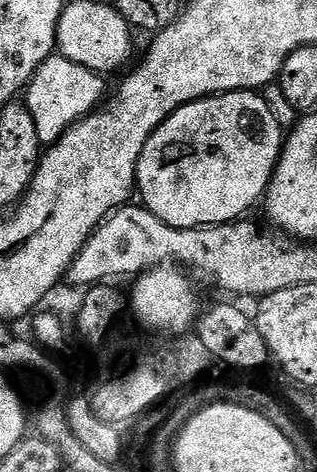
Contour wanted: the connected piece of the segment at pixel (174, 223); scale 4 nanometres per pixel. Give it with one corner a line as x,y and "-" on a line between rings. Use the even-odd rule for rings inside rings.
237,90
231,94
216,94
213,98
201,98
172,112
152,132
148,144
138,161
136,190
146,209
164,220
172,228
195,230
198,226
222,226
247,217
254,205
263,201
274,178
278,157
282,155
284,131
276,122
274,112
261,93
253,90

